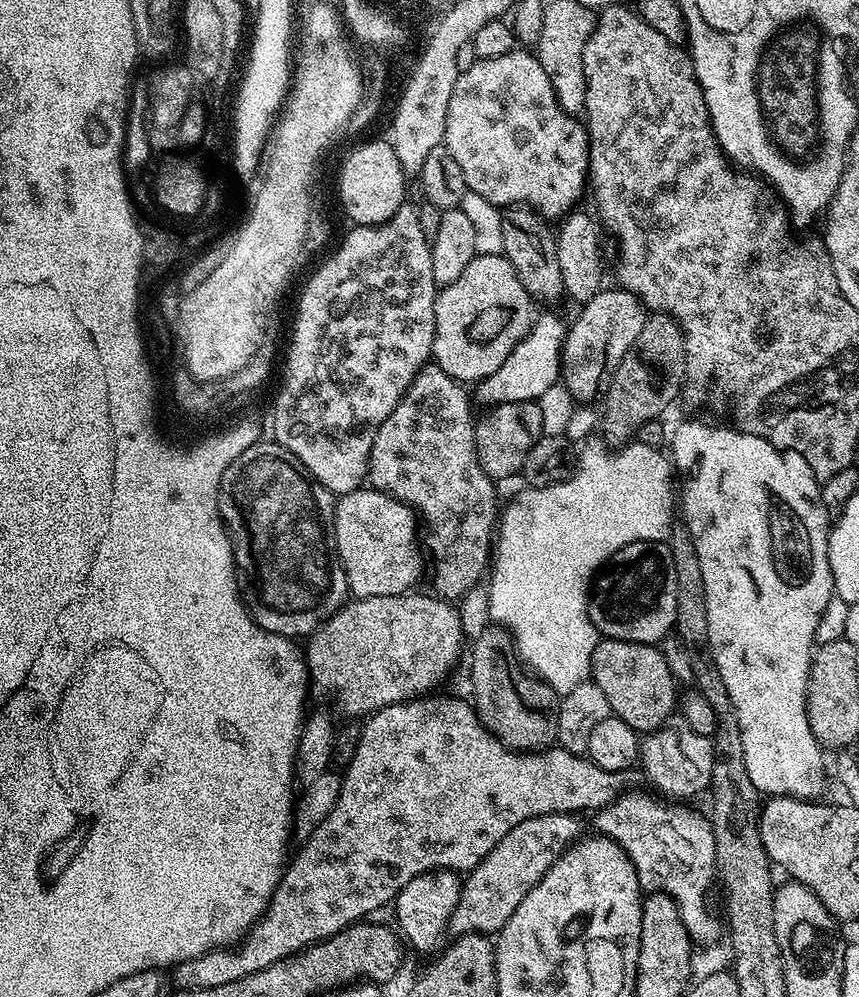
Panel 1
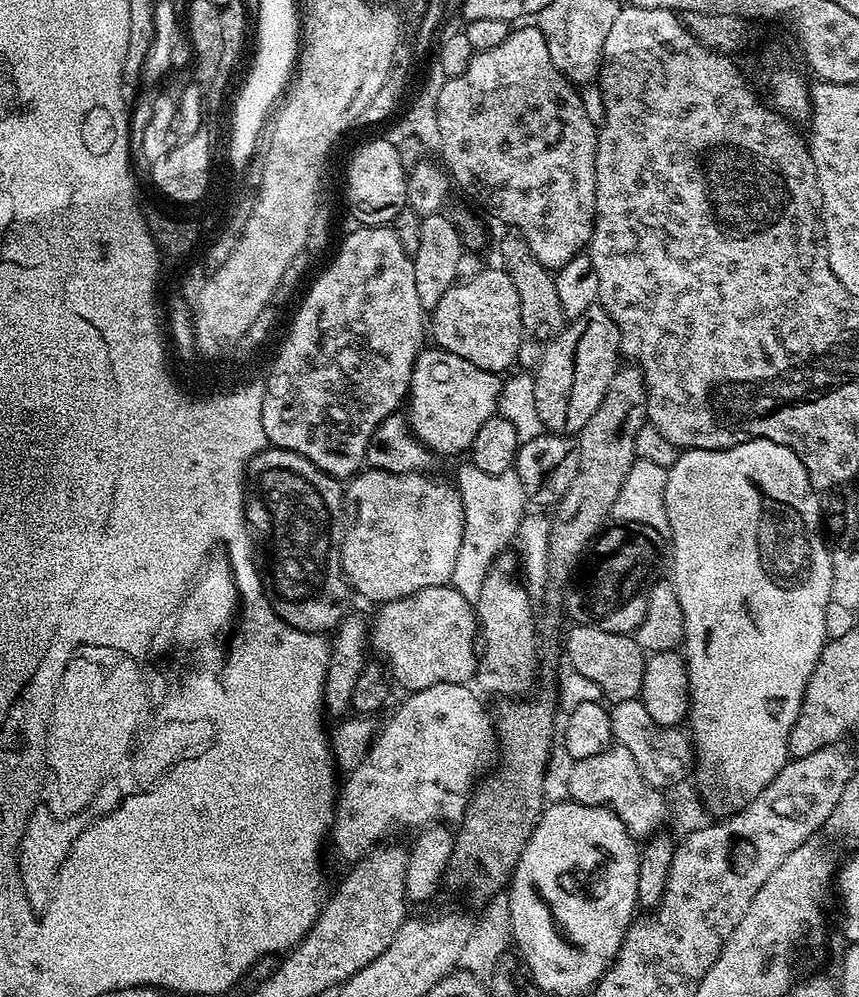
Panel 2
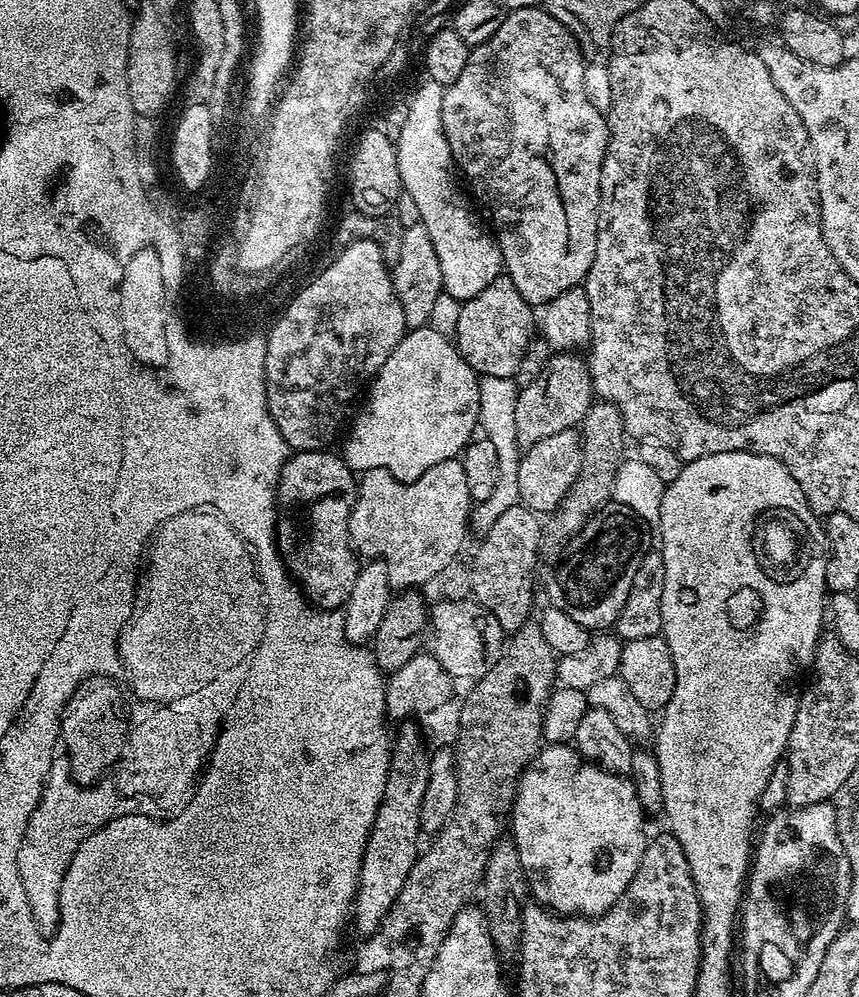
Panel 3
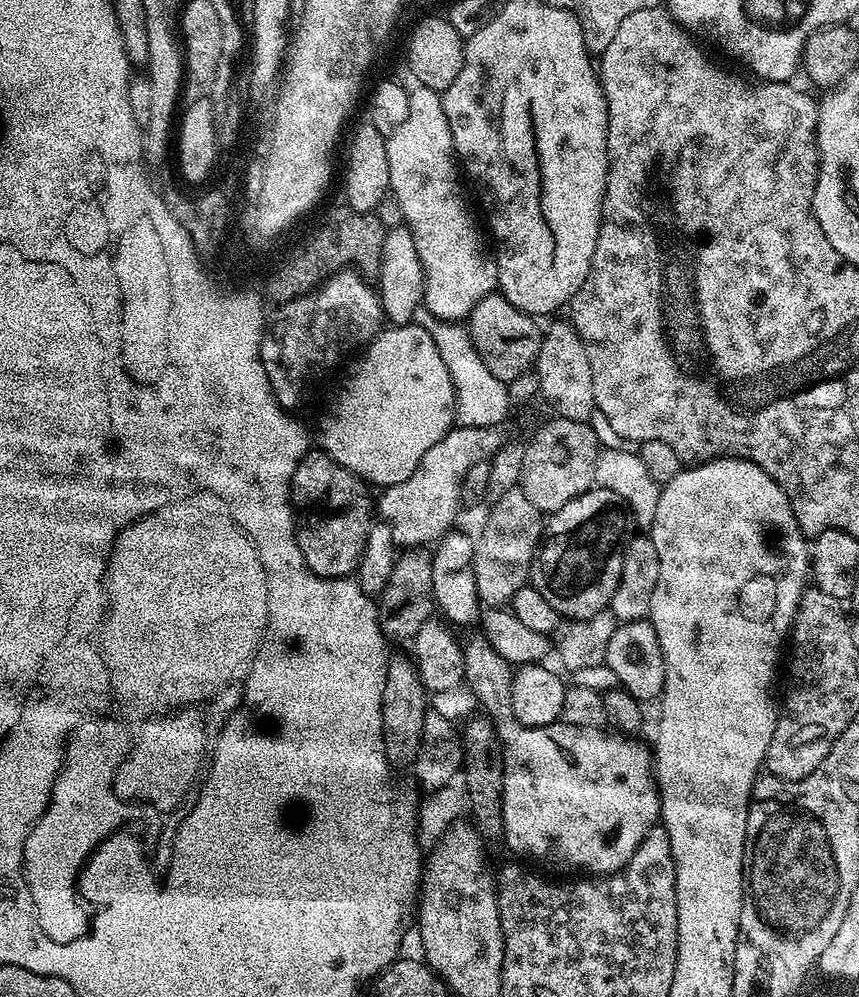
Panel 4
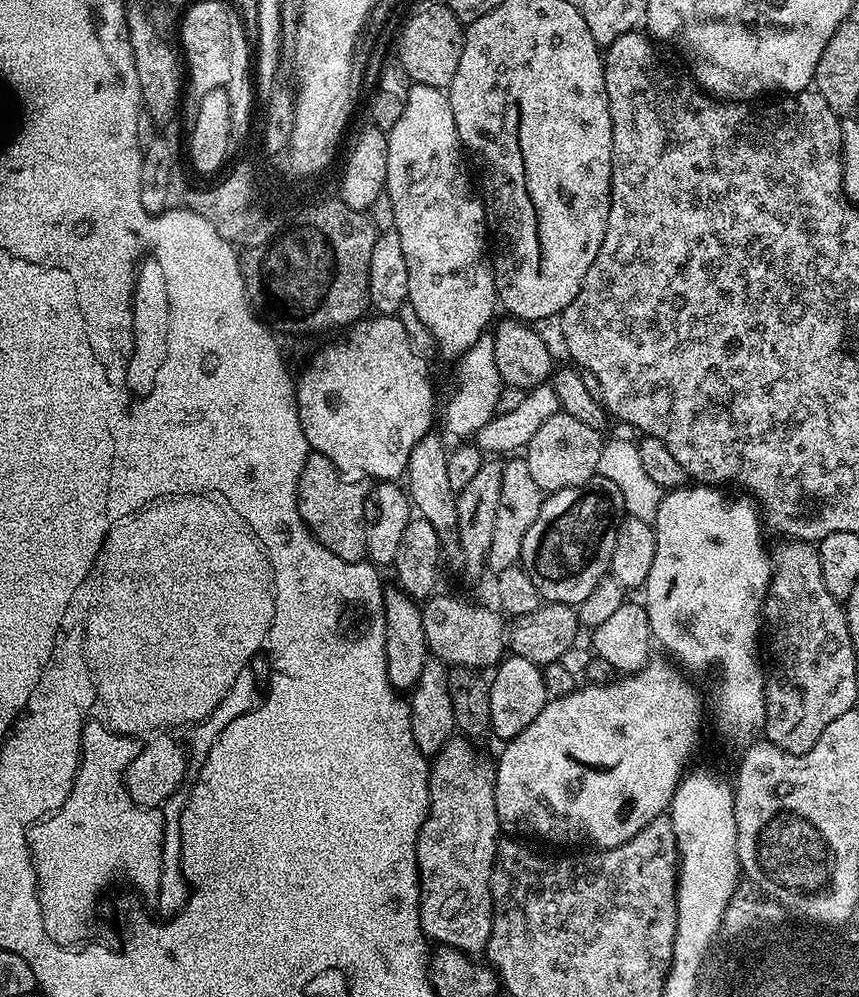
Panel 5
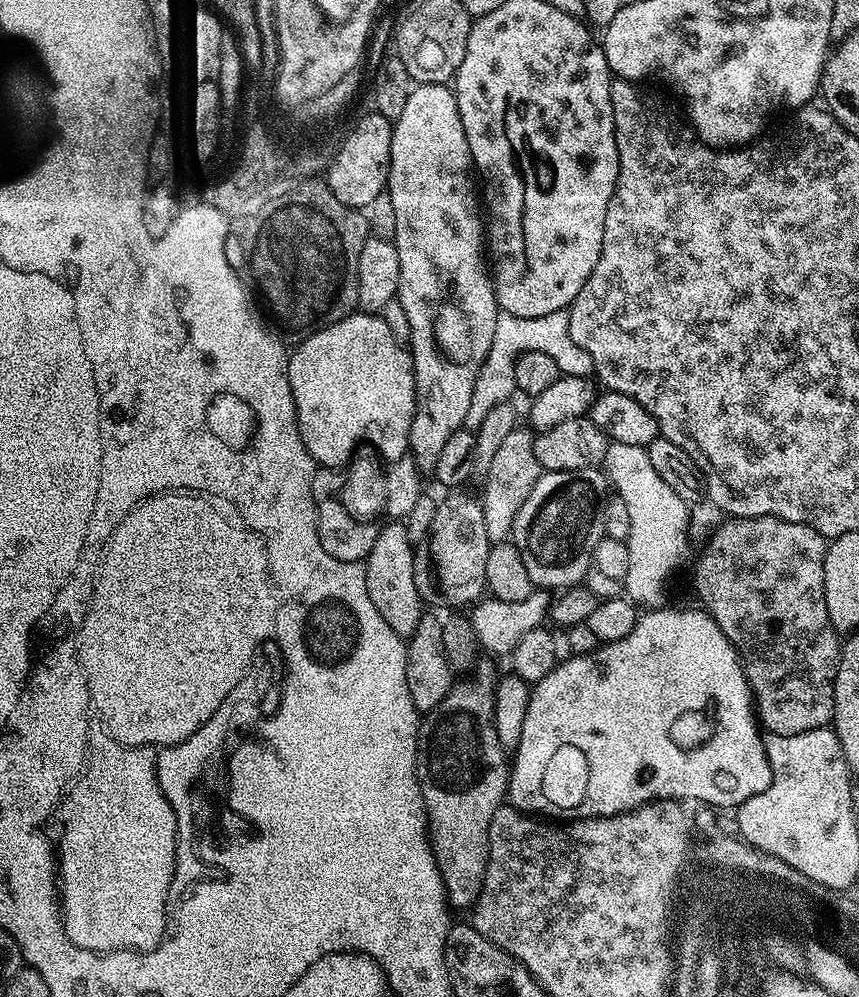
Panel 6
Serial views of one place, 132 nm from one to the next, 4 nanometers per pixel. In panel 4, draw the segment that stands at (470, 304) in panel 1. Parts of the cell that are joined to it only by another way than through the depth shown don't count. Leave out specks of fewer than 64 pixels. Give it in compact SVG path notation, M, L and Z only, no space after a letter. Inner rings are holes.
M499 294L482 298L482 302L478 302L478 306L474 306L474 310L466 318L468 336L478 350L482 362L486 362L494 378L505 382L518 378L535 365L542 339L542 328L536 324L539 323L527 312L518 310L518 306Z

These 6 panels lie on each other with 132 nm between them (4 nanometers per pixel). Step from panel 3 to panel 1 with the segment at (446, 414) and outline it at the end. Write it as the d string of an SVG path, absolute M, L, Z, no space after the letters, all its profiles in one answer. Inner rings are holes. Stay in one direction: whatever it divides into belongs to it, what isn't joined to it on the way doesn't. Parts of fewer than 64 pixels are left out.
M541 311L532 322L532 331L526 334L522 342L518 342L518 346L514 346L510 358L506 358L506 362L502 362L502 366L498 366L494 374L475 381L475 399L480 399L484 406L539 400L542 394L546 394L546 390L550 390L550 386L554 386L561 379L562 353L565 348L565 322L563 324L552 312Z

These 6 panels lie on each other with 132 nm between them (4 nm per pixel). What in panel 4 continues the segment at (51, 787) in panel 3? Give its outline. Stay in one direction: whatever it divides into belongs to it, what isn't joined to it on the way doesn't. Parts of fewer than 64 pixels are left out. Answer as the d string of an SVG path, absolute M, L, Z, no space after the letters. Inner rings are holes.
M91 733L78 735L72 740L71 752L68 753L68 767L57 784L56 800L52 809L43 821L36 821L24 840L24 877L28 883L27 899L32 901L32 911L42 934L50 938L52 944L72 944L81 940L90 931L90 920L82 909L81 901L72 897L72 876L76 876L76 868L80 868L80 860L84 860L84 852L104 836L104 832L112 832L128 812L112 800L109 781L112 780L111 769L116 761L116 750L108 744L100 744Z

